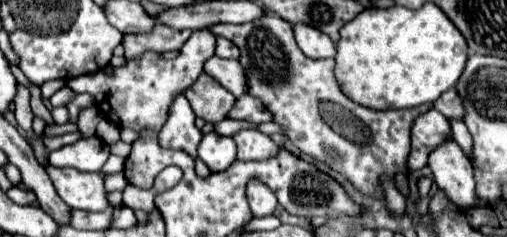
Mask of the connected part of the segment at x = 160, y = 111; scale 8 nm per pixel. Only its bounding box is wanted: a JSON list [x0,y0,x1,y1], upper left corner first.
[66,31,214,133]

